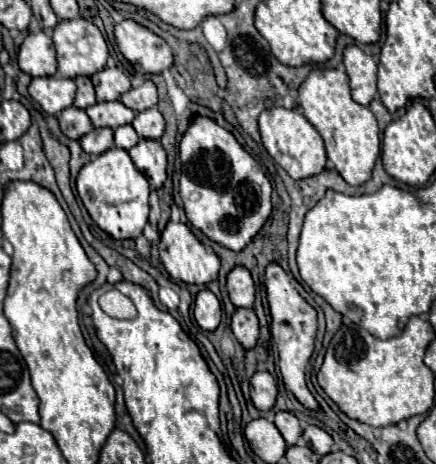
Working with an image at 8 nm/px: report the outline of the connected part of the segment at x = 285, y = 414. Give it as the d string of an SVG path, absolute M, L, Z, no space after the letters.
M276 411L276 415L274 415L274 423L276 423L278 431L282 433L282 437L284 437L284 441L286 441L288 445L300 443L302 427L300 427L298 419L296 419L290 411Z

